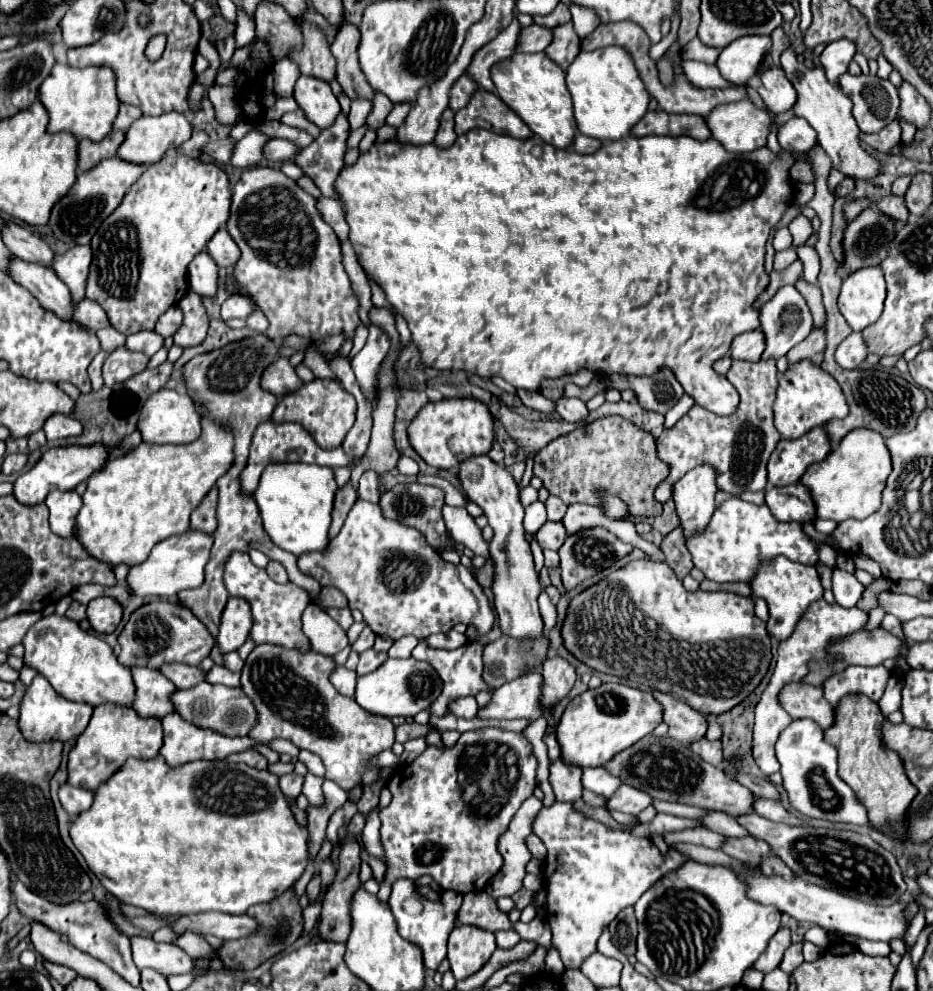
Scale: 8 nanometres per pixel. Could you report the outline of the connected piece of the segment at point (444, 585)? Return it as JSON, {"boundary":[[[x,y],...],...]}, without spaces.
{"boundary":[[[356,501],[344,521],[344,527],[330,541],[328,549],[324,553],[302,555],[298,561],[298,569],[304,575],[314,577],[322,587],[336,587],[338,591],[342,591],[348,599],[348,607],[358,609],[376,635],[388,635],[394,641],[404,635],[416,635],[418,639],[426,639],[432,633],[452,629],[456,623],[476,627],[478,639],[482,639],[496,625],[496,615],[488,603],[488,597],[464,565],[446,563],[426,543],[420,531],[400,525],[398,521],[384,519],[380,507],[368,501]]]}

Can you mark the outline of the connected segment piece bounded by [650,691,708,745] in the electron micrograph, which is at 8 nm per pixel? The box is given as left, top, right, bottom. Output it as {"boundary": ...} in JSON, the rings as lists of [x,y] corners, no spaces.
{"boundary":[[[650,691],[650,693],[656,697],[656,701],[660,701],[662,709],[664,709],[662,719],[668,725],[668,737],[672,737],[684,745],[704,739],[704,735],[708,731],[706,715],[688,707],[688,703],[674,699],[672,695],[664,695],[662,691]]]}

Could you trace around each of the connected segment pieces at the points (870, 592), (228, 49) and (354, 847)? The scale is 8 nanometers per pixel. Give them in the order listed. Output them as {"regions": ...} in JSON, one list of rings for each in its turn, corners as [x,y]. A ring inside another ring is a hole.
{"regions":[[[[881,577],[865,588],[865,591],[857,603],[857,607],[863,611],[870,611],[878,606],[877,597],[883,592],[890,590],[891,581]]],[[[228,37],[228,39],[224,39],[224,43],[220,41],[218,45],[216,45],[216,49],[218,49],[218,53],[220,53],[220,57],[222,57],[222,61],[230,61],[232,59],[232,55],[234,55],[234,51],[236,51],[236,47],[234,47],[234,37]]],[[[356,813],[352,817],[352,821],[346,827],[346,835],[342,837],[342,849],[340,849],[340,857],[338,857],[338,873],[336,879],[332,883],[332,887],[326,891],[324,901],[322,901],[322,913],[320,913],[320,937],[326,941],[336,941],[336,943],[346,943],[350,929],[352,929],[352,915],[350,915],[350,907],[352,907],[352,895],[362,887],[358,873],[360,873],[360,843],[358,843],[358,835],[362,833],[364,827],[364,815]]]]}

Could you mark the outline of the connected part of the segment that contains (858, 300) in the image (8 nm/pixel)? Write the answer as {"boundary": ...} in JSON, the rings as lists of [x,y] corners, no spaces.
{"boundary":[[[864,267],[848,275],[838,295],[838,307],[854,331],[864,331],[882,315],[886,283],[880,267]]]}

